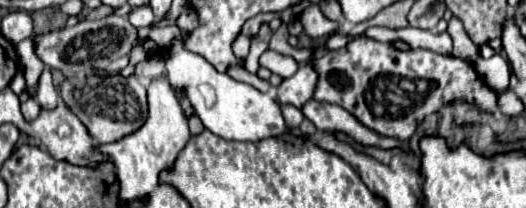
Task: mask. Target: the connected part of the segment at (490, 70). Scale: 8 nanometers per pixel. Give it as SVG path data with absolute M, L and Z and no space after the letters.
M500 54L492 56L490 60L478 58L478 60L474 62L474 68L476 68L476 72L480 74L480 78L482 78L488 86L496 88L498 92L504 92L504 90L509 87L510 65Z

